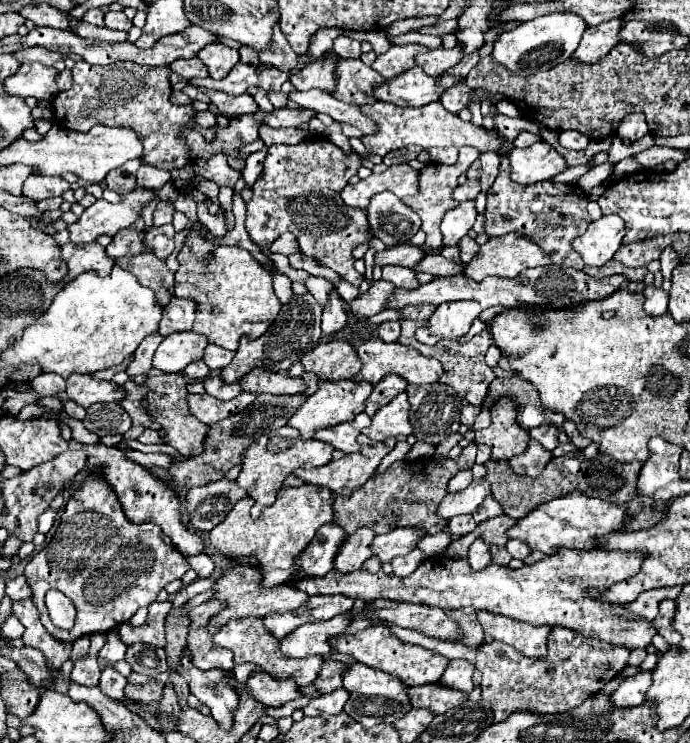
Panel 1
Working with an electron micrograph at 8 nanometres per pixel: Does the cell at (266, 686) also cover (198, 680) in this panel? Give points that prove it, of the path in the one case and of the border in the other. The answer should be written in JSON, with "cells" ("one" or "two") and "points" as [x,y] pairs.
{"cells":"two","points":[[225,672],[226,683],[229,683],[230,687],[233,687],[234,691],[236,691],[236,693],[239,694]]}

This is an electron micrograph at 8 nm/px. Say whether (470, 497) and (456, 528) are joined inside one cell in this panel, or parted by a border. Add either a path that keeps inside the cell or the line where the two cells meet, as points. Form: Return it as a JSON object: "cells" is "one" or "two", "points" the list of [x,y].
{"cells":"two","points":[[448,521],[456,517],[456,515],[472,514]]}

